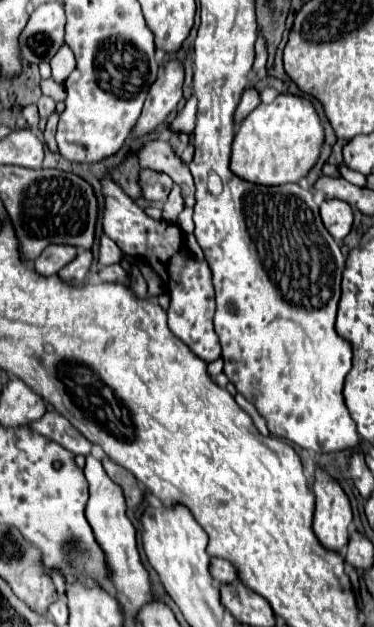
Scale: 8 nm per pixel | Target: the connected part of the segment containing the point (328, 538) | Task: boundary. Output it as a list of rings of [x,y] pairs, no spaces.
[[[321,467],[315,469],[313,491],[317,497],[315,533],[323,547],[341,551],[349,541],[349,526],[352,522],[352,509],[347,493]]]

